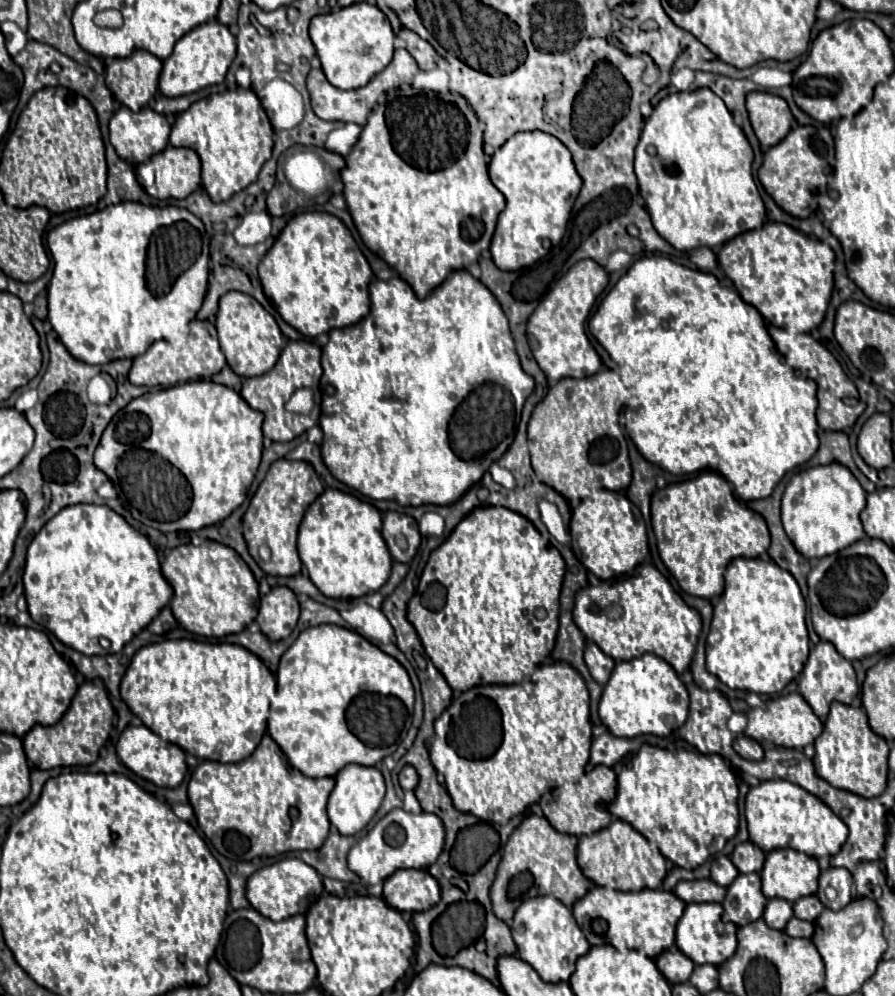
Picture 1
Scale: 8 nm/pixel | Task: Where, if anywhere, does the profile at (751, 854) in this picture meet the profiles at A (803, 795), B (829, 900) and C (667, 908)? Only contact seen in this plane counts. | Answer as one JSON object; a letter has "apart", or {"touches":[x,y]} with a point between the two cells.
{"A":{"touches":[757,845]},"B":"apart","C":"apart"}

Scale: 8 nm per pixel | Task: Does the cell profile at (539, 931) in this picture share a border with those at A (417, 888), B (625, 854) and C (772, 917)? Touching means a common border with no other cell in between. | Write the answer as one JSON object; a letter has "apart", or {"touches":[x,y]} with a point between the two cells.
{"A":"apart","B":"apart","C":"apart"}

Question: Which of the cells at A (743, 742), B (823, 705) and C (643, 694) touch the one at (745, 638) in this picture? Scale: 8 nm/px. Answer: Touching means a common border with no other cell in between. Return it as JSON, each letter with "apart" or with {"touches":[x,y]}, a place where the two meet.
{"A":"apart","B":{"touches":[805,662]},"C":"apart"}

